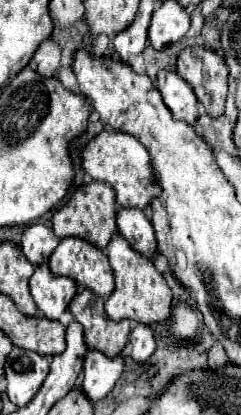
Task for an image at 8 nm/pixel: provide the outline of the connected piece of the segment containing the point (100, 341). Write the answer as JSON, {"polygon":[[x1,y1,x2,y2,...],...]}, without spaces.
{"polygon":[[80,290,68,304,74,320,84,328,84,342,90,350,100,350,108,358,114,358,128,344,130,322,112,322,104,314,104,304,96,294]]}

